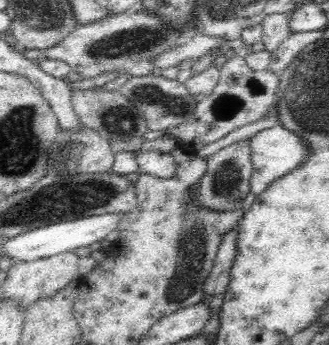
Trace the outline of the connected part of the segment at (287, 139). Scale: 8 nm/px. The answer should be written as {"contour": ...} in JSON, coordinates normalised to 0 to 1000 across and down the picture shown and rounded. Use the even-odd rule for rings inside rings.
{"contour":[[[857,362],[790,377],[757,412],[769,478],[757,542],[766,562],[778,565],[802,557],[821,528],[903,487],[930,446],[921,406]]]}

